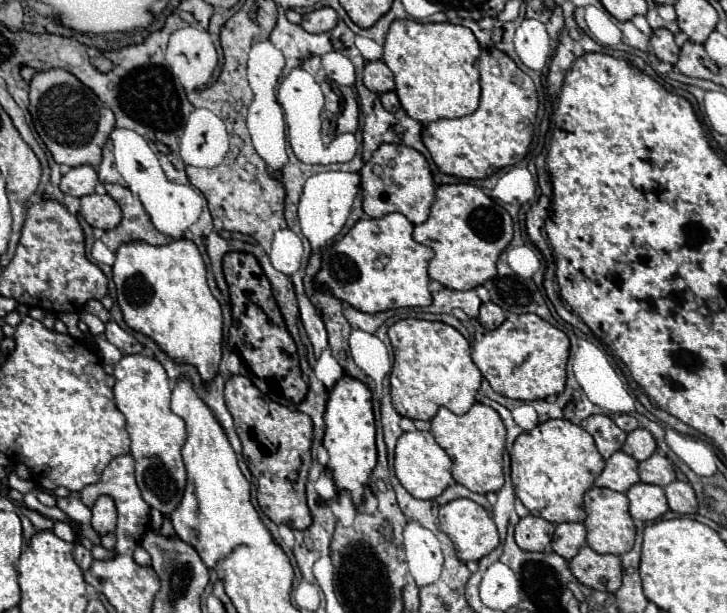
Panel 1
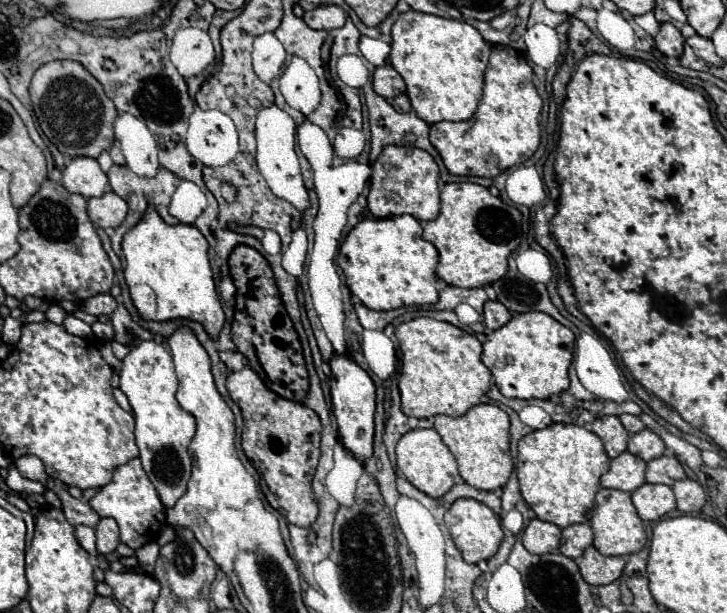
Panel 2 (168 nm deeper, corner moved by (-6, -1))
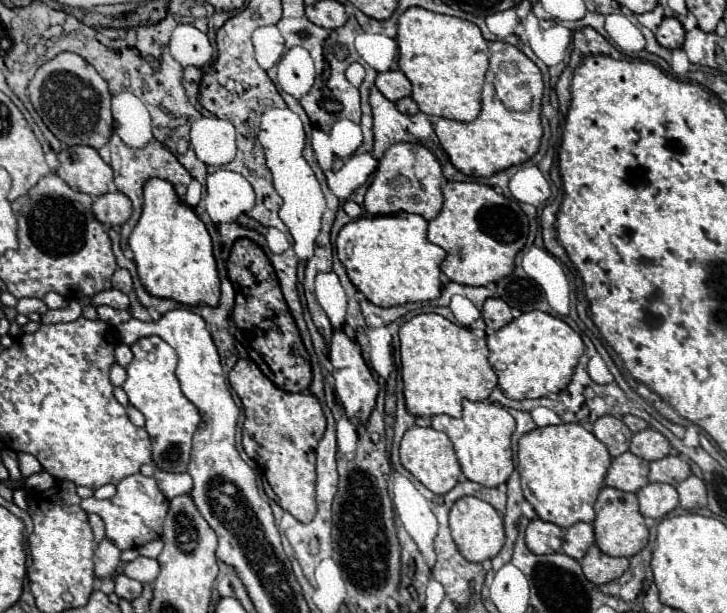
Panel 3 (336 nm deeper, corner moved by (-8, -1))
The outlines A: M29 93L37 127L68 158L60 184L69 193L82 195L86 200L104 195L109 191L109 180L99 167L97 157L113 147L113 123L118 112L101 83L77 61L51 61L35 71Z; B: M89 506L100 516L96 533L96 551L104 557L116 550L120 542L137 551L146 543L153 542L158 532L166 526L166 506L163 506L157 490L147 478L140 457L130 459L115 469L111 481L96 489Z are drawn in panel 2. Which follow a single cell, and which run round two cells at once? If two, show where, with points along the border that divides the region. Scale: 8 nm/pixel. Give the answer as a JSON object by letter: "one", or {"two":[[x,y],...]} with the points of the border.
{"A":{"two":[[68,160],[77,156],[90,156],[96,160]]},"B":{"two":[[100,518],[110,516],[118,524],[120,541]]}}

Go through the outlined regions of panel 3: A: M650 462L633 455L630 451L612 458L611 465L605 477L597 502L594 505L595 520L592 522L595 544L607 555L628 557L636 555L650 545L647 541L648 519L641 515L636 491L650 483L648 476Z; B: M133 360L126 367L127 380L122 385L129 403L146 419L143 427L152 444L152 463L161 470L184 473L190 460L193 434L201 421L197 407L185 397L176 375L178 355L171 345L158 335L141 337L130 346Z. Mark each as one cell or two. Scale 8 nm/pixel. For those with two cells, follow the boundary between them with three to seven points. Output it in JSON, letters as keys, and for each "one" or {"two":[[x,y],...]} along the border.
{"A":{"two":[[604,486],[611,486],[635,493]]},"B":"one"}

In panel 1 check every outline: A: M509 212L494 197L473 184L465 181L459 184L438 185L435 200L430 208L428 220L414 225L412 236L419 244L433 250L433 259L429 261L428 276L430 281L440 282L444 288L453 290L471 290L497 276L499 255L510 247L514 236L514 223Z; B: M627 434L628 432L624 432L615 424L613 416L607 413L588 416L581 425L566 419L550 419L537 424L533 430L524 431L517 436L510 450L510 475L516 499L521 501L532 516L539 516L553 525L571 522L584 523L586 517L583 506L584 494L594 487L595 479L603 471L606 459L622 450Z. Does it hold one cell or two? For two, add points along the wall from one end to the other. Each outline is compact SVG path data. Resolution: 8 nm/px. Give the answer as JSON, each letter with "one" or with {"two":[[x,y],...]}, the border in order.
{"A":"one","B":{"two":[[581,424],[594,439],[598,453],[605,459]]}}

